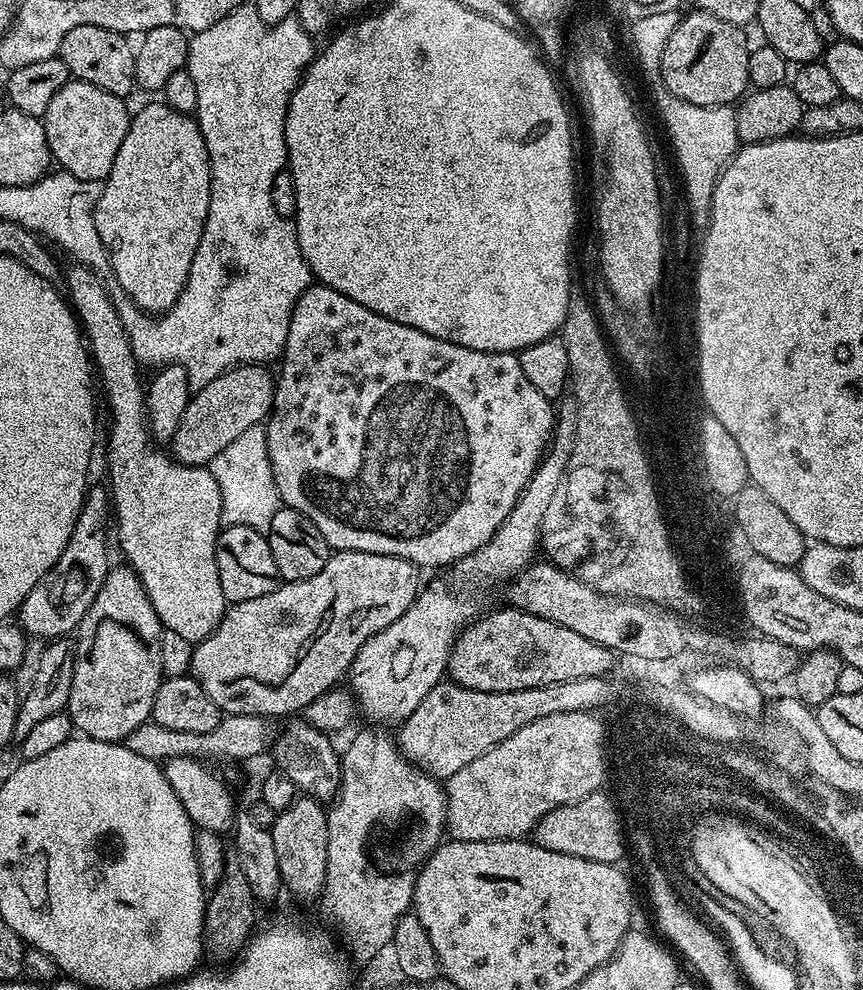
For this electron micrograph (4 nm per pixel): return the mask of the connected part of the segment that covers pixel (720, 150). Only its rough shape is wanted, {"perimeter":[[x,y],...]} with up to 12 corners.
{"perimeter":[[657,87],[656,104],[702,218],[738,151],[735,111]]}

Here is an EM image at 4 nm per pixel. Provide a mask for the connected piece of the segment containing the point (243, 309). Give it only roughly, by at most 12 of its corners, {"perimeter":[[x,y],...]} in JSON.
{"perimeter":[[241,3],[189,39],[210,210],[182,294],[118,307],[194,390],[283,346],[313,279],[270,186],[314,59]]}

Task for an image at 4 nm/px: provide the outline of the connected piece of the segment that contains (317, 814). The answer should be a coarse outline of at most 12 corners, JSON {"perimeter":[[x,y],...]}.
{"perimeter":[[297,795],[270,824],[280,883],[315,901],[326,878],[328,813]]}

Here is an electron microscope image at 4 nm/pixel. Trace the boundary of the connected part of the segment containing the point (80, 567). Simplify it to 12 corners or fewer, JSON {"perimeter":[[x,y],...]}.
{"perimeter":[[110,492],[84,493],[56,567],[26,594],[29,637],[75,633],[110,567]]}

